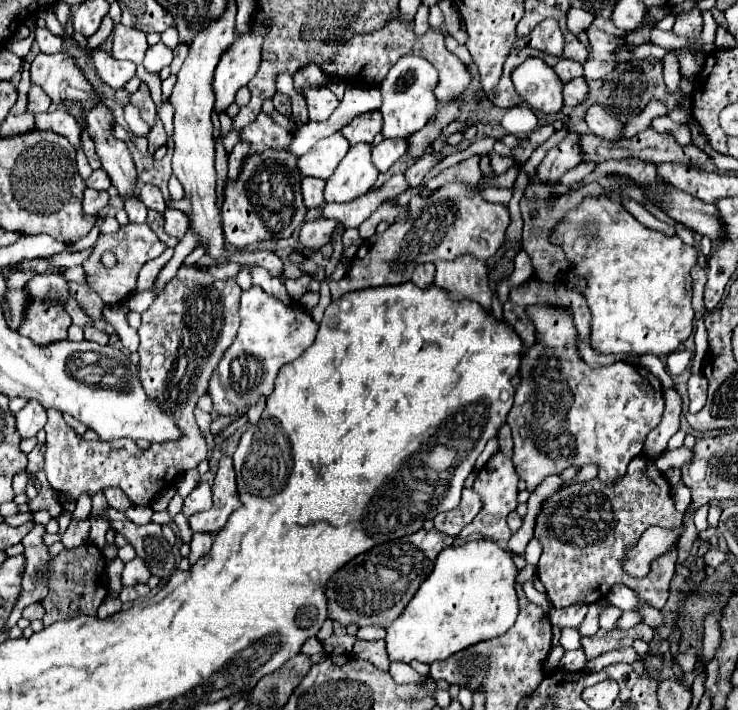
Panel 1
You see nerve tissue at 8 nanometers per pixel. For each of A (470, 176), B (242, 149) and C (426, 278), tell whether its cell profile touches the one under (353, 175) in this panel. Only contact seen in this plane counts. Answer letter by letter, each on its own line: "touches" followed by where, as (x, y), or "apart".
A: apart
B: apart
C: apart

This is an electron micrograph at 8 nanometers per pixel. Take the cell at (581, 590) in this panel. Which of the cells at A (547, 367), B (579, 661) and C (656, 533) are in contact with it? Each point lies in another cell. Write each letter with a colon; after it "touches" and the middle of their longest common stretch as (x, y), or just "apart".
A: touches (622, 478)
B: apart
C: touches (654, 558)

